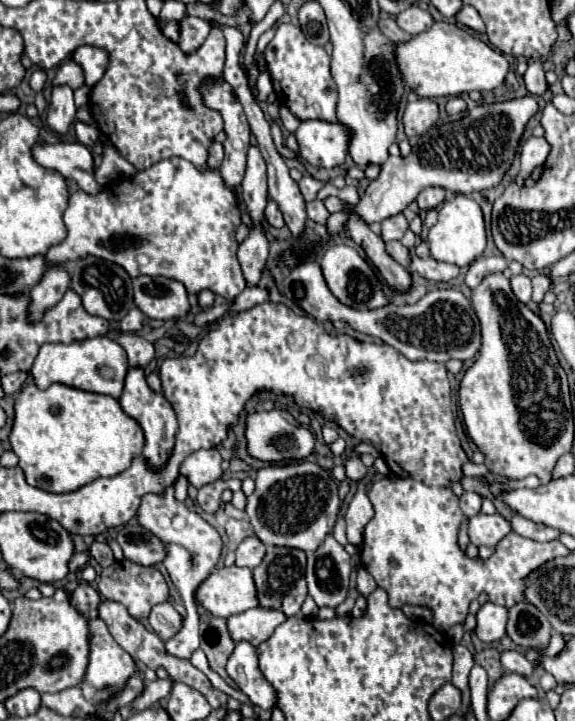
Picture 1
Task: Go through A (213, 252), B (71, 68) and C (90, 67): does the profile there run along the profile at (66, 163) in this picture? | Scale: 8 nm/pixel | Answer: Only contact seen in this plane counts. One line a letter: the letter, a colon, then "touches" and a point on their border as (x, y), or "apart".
A: touches (87, 192)
B: apart
C: apart

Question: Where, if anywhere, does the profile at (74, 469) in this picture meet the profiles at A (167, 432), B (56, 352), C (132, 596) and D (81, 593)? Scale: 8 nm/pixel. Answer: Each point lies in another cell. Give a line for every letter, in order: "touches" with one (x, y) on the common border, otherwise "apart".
A: touches (137, 424)
B: touches (75, 388)
C: apart
D: apart

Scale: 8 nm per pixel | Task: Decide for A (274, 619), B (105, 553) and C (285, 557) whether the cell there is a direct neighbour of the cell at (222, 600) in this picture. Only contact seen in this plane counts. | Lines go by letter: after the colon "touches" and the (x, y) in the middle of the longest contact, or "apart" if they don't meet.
A: touches (241, 612)
B: apart
C: touches (255, 587)

